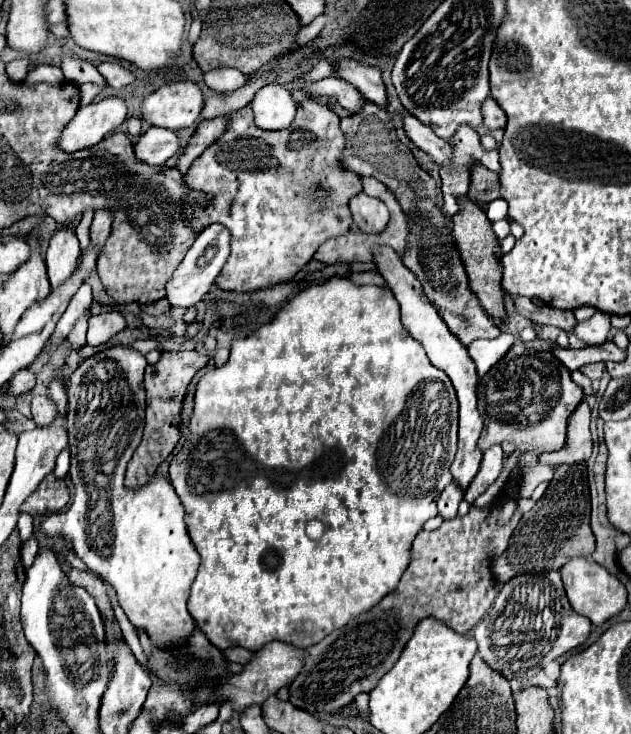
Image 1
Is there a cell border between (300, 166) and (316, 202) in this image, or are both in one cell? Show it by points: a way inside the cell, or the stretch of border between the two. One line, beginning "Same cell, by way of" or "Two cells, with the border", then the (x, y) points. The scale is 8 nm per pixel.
Same cell, by way of (305, 187)

